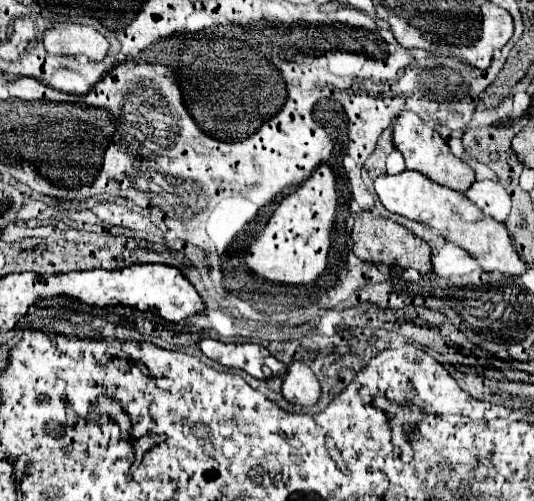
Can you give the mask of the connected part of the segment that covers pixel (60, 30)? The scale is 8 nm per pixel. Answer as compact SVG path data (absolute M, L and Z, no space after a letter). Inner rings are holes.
M56 22L44 32L44 46L50 54L88 56L90 60L102 60L108 54L108 40L92 26Z

